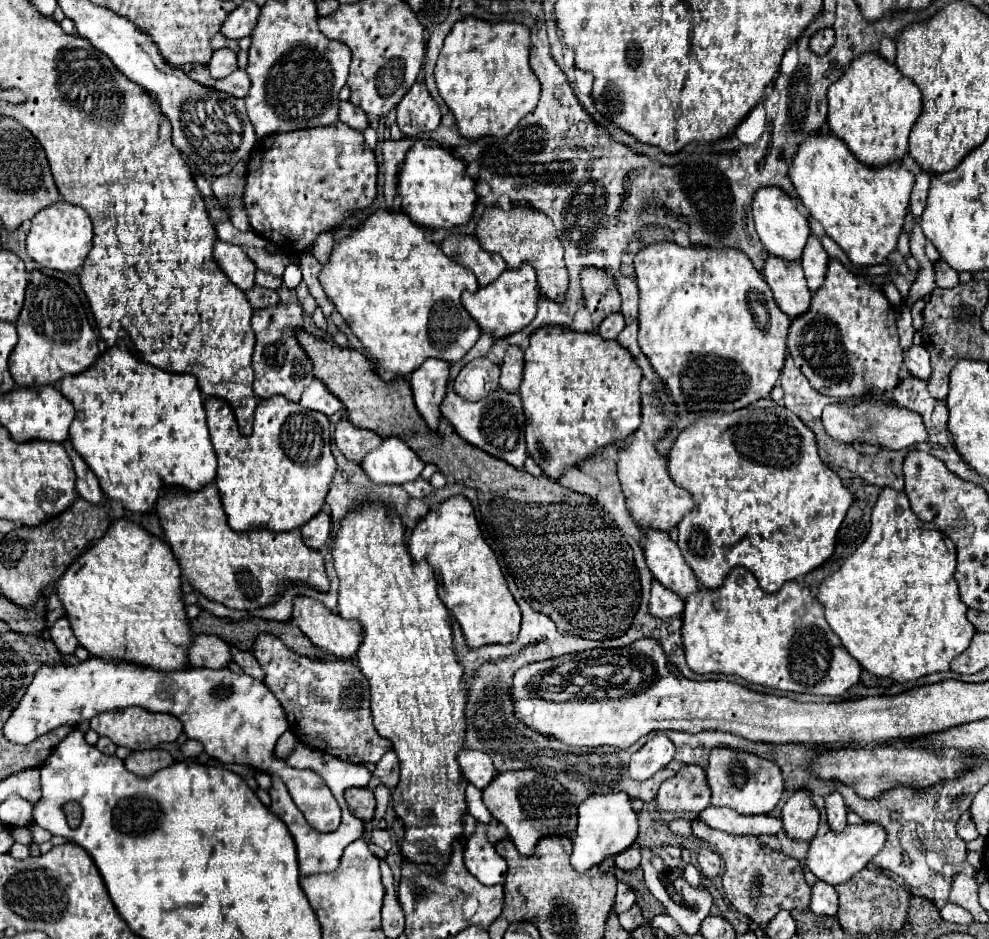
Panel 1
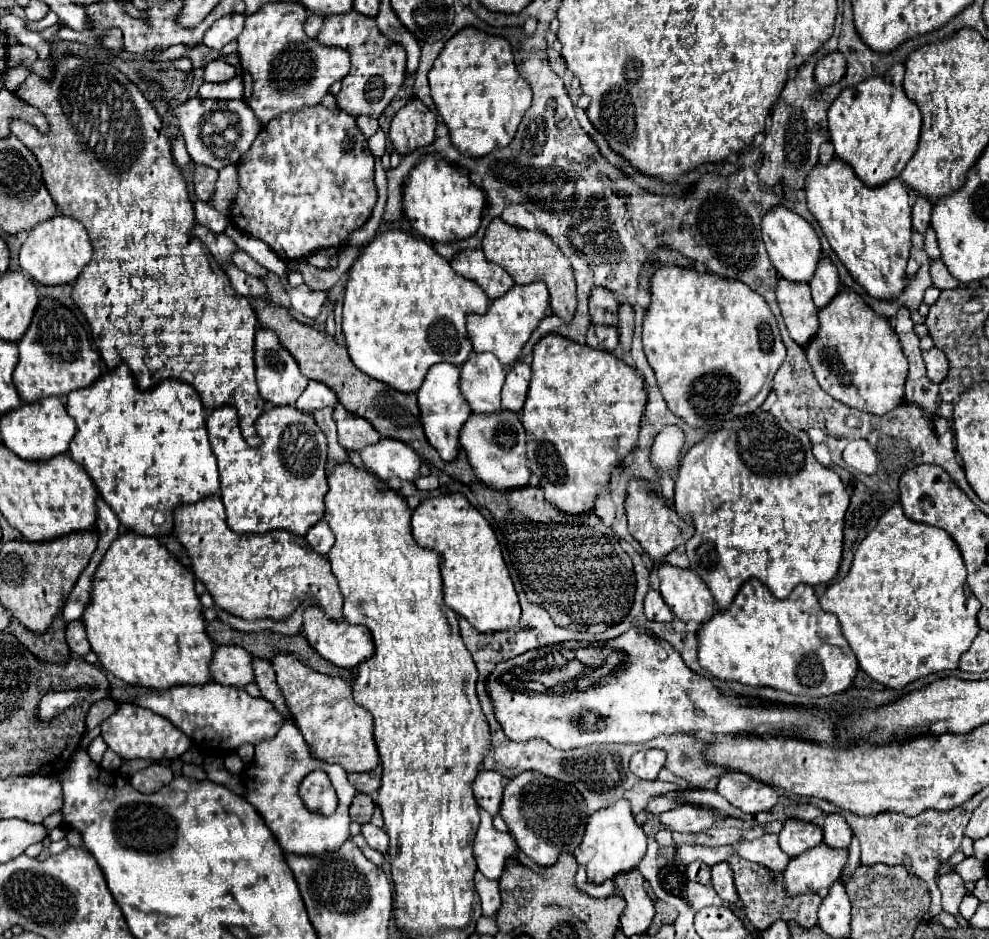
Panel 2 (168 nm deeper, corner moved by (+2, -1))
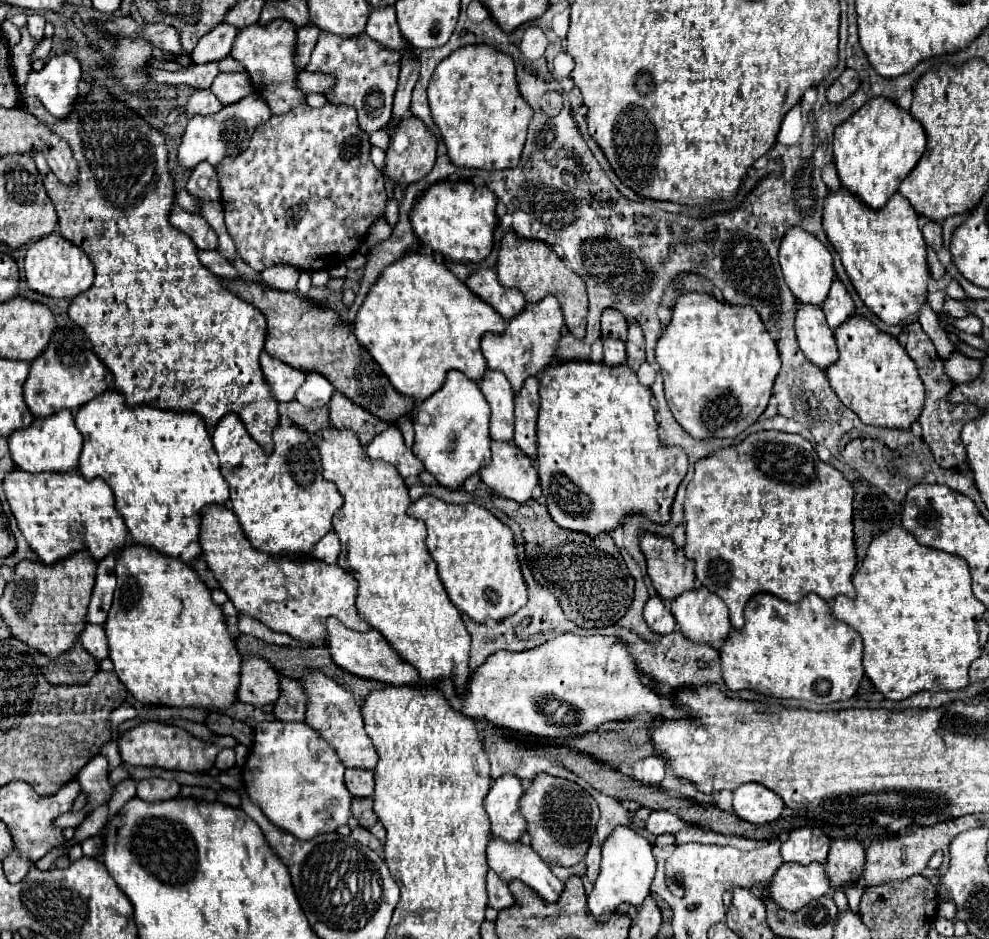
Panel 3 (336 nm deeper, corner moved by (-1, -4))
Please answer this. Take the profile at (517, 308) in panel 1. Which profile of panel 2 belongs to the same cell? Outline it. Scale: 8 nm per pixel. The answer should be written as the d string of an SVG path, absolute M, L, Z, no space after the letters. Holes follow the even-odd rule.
M534 281L530 285L514 285L498 301L492 301L484 315L478 315L478 313L466 315L466 327L468 327L468 335L472 339L474 351L478 351L478 353L490 351L498 357L498 361L504 367L514 365L514 361L518 359L520 349L528 341L530 333L536 329L540 319L546 315L546 309L550 303L548 299L550 299L550 295L548 295L546 285L542 281Z

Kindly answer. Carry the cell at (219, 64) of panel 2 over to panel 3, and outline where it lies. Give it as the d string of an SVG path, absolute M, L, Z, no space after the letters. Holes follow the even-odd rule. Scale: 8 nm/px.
M229 72L229 74L217 74L213 80L211 92L221 100L223 106L235 104L237 100L249 96L253 92L253 82L249 80L247 72Z

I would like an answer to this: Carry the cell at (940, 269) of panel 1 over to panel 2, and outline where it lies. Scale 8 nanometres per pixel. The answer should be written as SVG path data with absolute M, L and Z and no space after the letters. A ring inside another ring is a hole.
M936 259L930 263L930 279L932 279L932 285L938 289L952 289L952 275L942 263L942 259Z

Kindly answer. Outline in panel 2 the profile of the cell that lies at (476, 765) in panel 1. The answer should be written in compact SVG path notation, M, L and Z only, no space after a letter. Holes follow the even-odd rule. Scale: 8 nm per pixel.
M482 769L472 783L472 791L478 805L484 807L492 817L498 815L498 805L502 799L504 785L506 785L506 777L502 777L496 771L486 771L486 769Z

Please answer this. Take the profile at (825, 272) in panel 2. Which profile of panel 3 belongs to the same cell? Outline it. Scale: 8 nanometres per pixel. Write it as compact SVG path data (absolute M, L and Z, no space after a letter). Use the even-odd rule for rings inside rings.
M835 280L831 286L831 292L823 304L823 312L827 316L827 324L829 328L835 332L847 318L851 318L855 314L855 304L853 298L849 296L849 292L845 290L845 286Z

